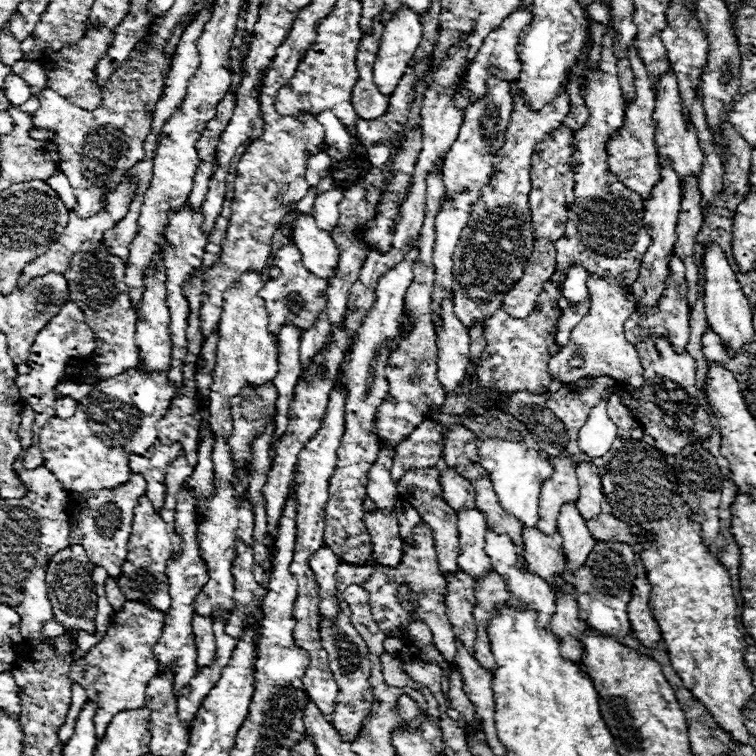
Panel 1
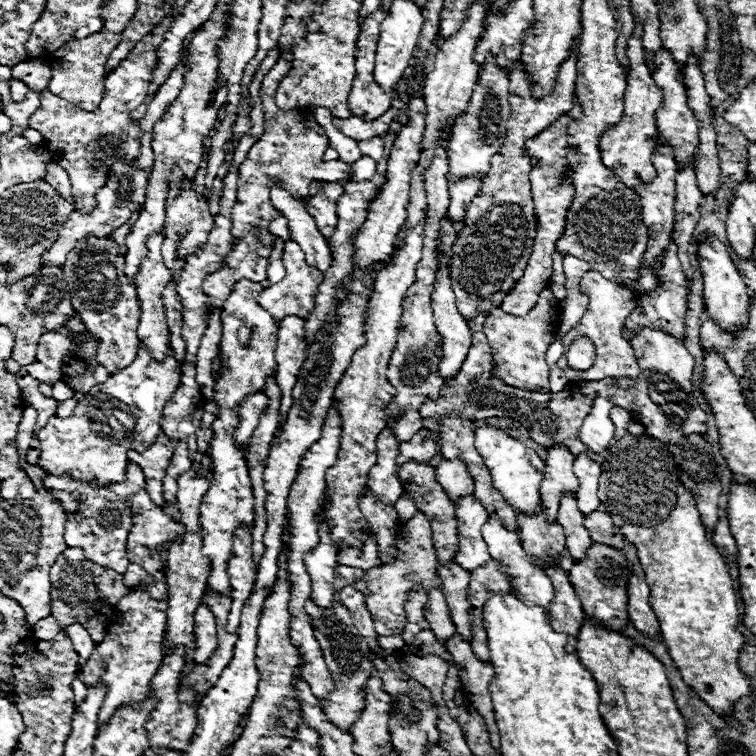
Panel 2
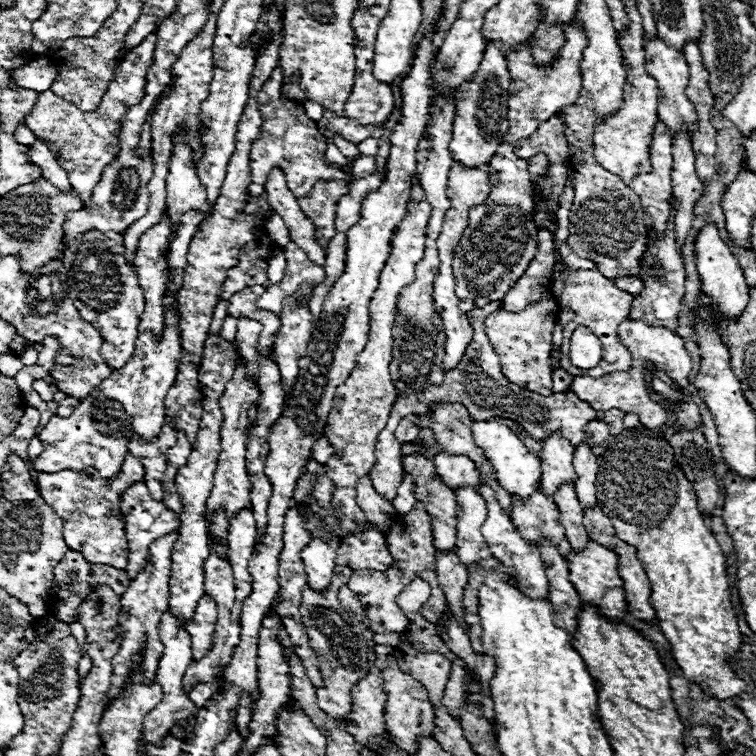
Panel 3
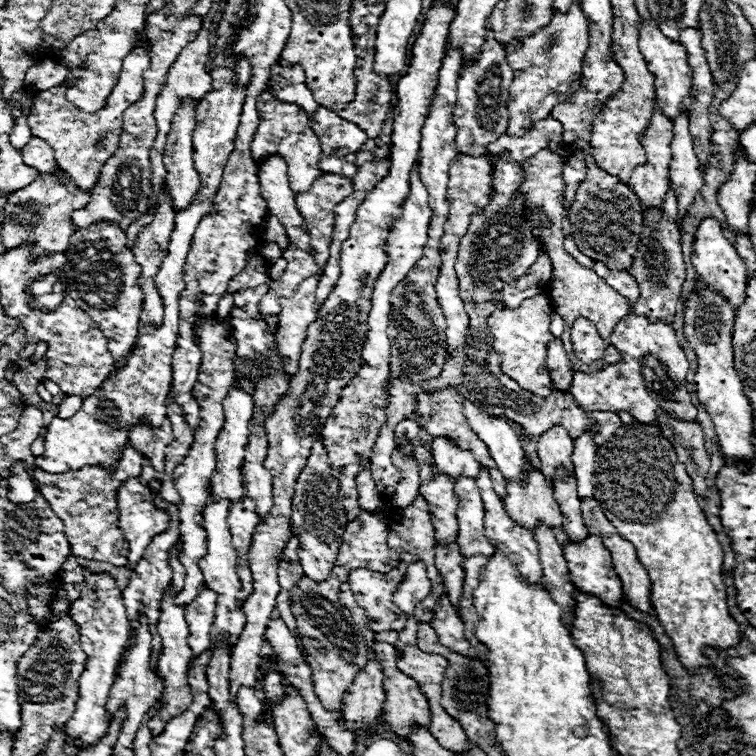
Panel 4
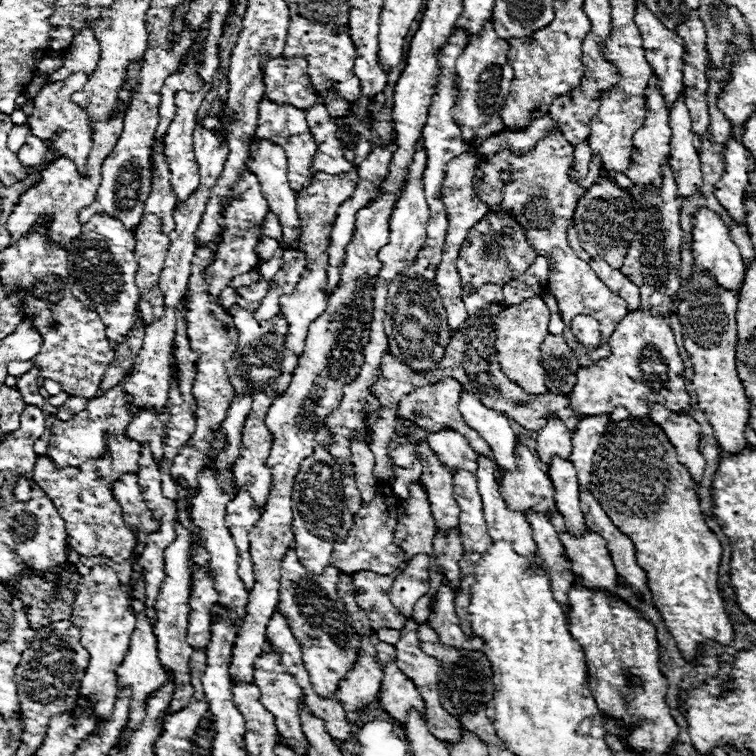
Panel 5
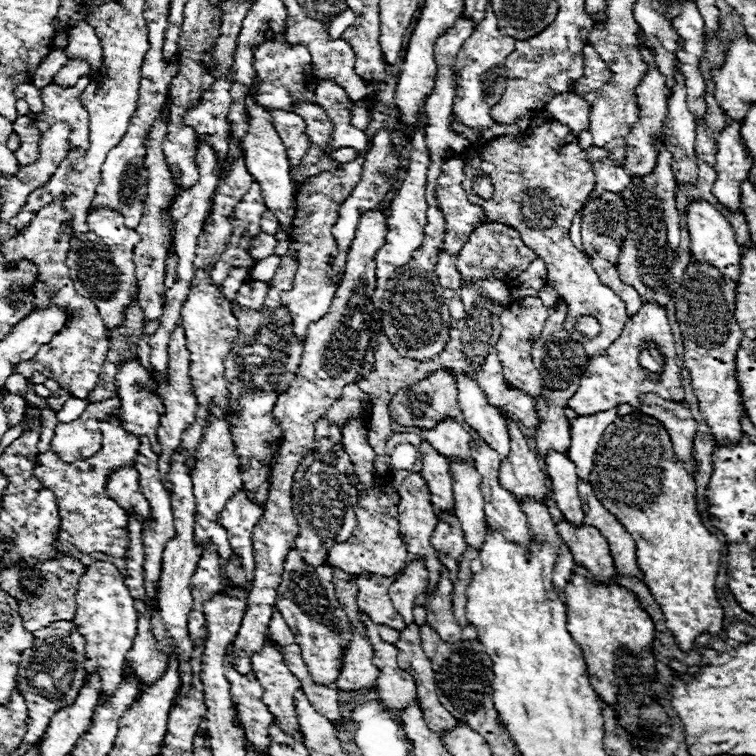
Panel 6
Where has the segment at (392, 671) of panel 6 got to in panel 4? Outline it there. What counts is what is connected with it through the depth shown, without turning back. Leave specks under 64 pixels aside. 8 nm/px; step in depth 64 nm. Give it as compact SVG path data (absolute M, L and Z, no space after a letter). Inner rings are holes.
M374 642L372 644L374 652L376 652L376 662L382 666L384 672L384 692L386 692L386 700L382 704L382 712L384 712L384 720L390 726L390 730L394 734L398 734L400 738L408 740L410 728L412 724L420 724L420 726L428 726L430 724L430 708L428 708L428 700L426 696L420 692L420 686L416 680L408 678L406 674L402 674L396 666L396 656L394 656L394 646L392 644L384 644L384 642Z

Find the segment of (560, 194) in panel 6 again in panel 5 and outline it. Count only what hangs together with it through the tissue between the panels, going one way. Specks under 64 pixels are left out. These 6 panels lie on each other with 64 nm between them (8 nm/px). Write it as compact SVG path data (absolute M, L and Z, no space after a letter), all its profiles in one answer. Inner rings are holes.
M554 128L548 136L538 140L530 152L526 152L522 156L514 156L514 152L508 148L498 150L494 156L486 156L476 168L474 186L478 186L480 190L476 190L474 196L480 202L488 204L490 210L502 208L504 212L512 214L512 218L516 222L520 222L520 226L524 228L524 232L528 236L528 244L532 244L532 248L536 248L536 254L546 256L546 260L550 262L548 290L558 300L558 308L560 308L560 314L562 314L562 320L566 326L564 338L566 338L568 346L576 352L580 366L590 366L596 360L606 358L610 354L608 338L616 330L616 324L620 324L620 320L624 320L624 316L628 314L628 308L626 308L626 302L616 292L612 292L604 282L600 282L596 272L588 266L588 262L584 262L576 256L576 252L572 250L572 246L566 238L566 230L572 222L578 200L584 196L584 192L596 182L596 178L602 172L600 156L592 154L588 174L584 178L580 178L578 182L574 182L574 180L570 180L570 174L568 174L572 170L572 162L574 162L574 146L564 140L564 134L560 128ZM504 170L510 170L510 182L504 182L500 178L500 174ZM578 314L592 316L600 322L600 332L602 332L600 346L592 352L584 350L584 346L572 334L570 322Z

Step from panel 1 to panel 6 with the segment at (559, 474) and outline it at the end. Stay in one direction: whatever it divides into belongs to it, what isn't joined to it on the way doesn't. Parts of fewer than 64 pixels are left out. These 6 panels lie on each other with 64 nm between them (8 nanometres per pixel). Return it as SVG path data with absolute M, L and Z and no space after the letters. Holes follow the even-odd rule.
M558 300L556 306L548 308L548 314L550 314L548 324L544 326L540 340L536 340L536 344L532 346L532 360L536 368L540 368L542 384L544 384L544 392L536 396L536 414L540 416L540 424L536 426L536 444L542 458L546 456L548 450L566 454L570 448L570 426L568 426L568 418L564 416L564 408L568 406L568 400L574 396L576 388L580 386L582 372L576 370L584 370L584 366L590 360L588 354L584 352L584 346L580 342L578 344L572 342L570 332L566 332L564 328L566 314L568 314L568 306L564 304L564 300Z

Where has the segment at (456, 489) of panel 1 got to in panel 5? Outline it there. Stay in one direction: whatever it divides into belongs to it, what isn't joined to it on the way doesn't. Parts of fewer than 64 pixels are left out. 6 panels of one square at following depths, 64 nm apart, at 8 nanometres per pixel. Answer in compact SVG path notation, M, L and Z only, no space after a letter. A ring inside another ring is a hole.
M444 428L440 432L430 432L426 436L430 448L436 452L436 456L440 458L442 464L446 464L452 470L458 468L466 468L470 472L476 472L478 468L478 460L476 460L476 452L470 448L466 436L462 436L456 430Z

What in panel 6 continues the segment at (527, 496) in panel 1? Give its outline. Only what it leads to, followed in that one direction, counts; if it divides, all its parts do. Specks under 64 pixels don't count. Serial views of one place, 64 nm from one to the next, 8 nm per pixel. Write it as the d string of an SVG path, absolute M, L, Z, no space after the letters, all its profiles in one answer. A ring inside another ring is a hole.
M460 374L454 376L454 380L458 386L458 406L464 414L464 422L474 428L492 450L500 454L500 460L504 460L510 452L510 436L502 412L488 404L474 378Z

